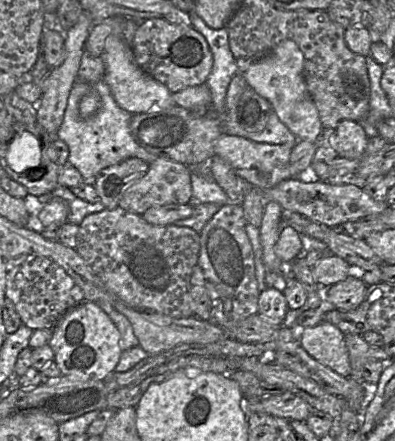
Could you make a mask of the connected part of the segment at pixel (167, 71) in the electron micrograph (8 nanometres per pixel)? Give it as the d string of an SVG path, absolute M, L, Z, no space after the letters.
M163 17L139 21L132 43L132 50L138 66L155 80L164 84L171 93L205 83L213 67L213 55L205 37L192 25L172 24Z

